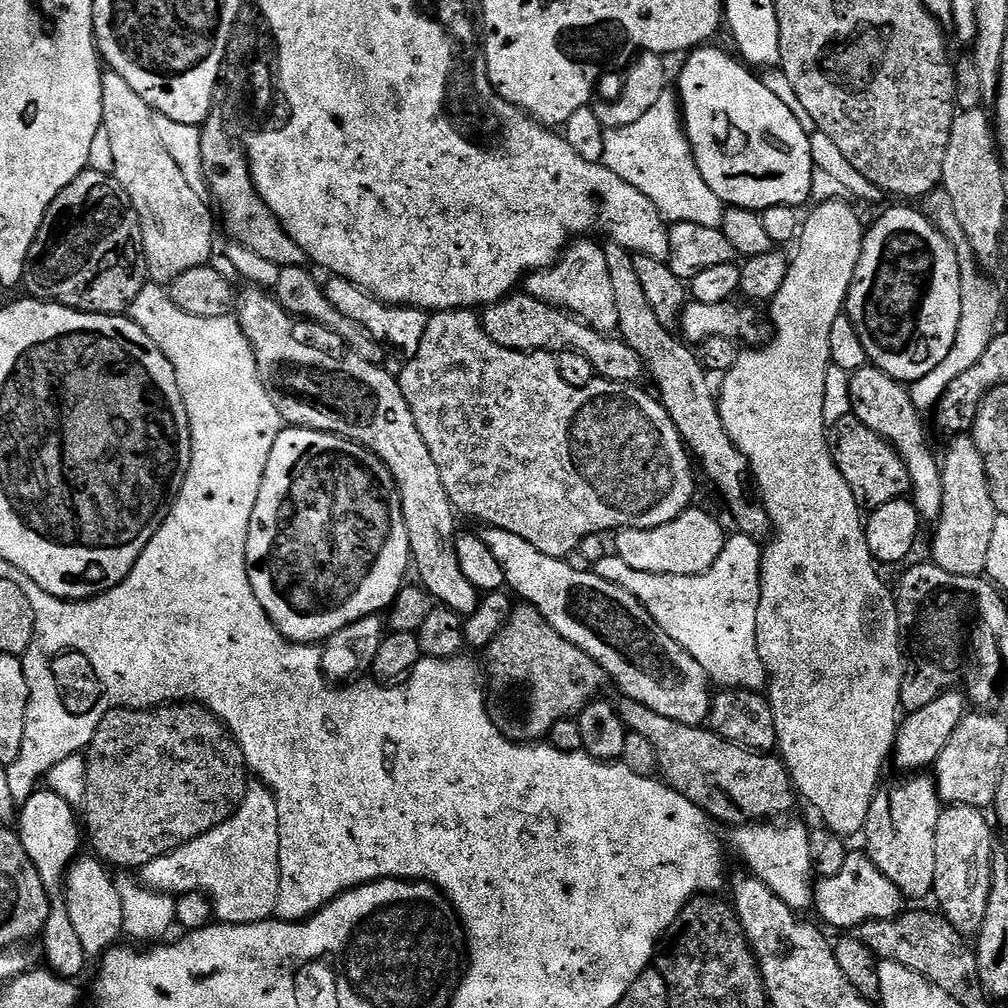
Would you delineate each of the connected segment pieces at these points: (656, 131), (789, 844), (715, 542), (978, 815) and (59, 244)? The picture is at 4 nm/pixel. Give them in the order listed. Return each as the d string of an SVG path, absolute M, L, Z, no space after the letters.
M675 91L664 92L638 122L607 129L604 140L602 163L614 170L622 182L634 186L634 190L642 190L642 194L658 206L665 220L672 224L694 222L698 226L720 227L726 205L710 186L706 186L706 178L702 178L698 170L688 136L684 133L684 117Z
M792 824L789 828L768 828L772 826L756 826L751 829L752 836L744 840L744 860L748 863L747 868L753 875L759 877L786 906L790 906L793 912L804 914L804 911L811 909L814 904L814 873L812 863L810 862L810 838L808 837L809 829L803 828L800 824Z
M693 506L674 522L666 522L657 528L638 530L621 528L615 533L616 550L614 555L626 562L631 569L642 570L647 574L674 574L675 576L697 576L708 572L718 554L722 554L726 531L708 512Z
M948 806L940 813L938 830L934 838L934 900L940 903L939 911L961 934L975 934L980 931L982 918L986 918L986 902L990 902L992 881L992 828L983 811L979 808Z
M85 170L54 198L46 210L42 226L30 246L24 267L23 287L33 300L46 300L79 312L97 312L103 316L124 314L131 309L138 290L148 280L148 267L144 257L142 226L130 198L122 190L115 175Z

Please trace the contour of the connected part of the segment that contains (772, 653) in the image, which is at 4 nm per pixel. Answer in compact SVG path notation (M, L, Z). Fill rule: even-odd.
M847 199L831 200L825 204L816 204L813 212L803 221L798 243L795 245L796 257L791 257L786 274L786 282L782 282L782 290L770 302L770 323L774 335L763 346L752 346L741 351L738 362L730 371L723 373L721 384L718 384L718 403L722 414L722 426L726 430L731 447L748 459L752 468L752 478L758 489L760 501L764 504L766 514L772 522L772 534L763 545L764 557L760 563L760 605L757 618L757 650L764 668L768 672L766 699L772 706L774 726L776 727L776 743L779 755L785 768L792 778L795 791L804 796L816 807L823 823L831 832L838 836L851 838L852 835L863 833L864 823L870 814L872 799L875 798L880 784L880 771L884 763L889 763L894 752L896 729L902 716L900 693L905 691L904 656L902 637L900 634L900 619L896 609L896 597L893 589L884 585L882 577L876 573L878 561L870 554L870 546L866 542L865 517L860 517L861 504L856 501L850 486L846 486L846 478L832 461L832 452L828 448L829 429L822 418L822 398L826 394L826 370L833 367L830 358L830 329L834 326L834 318L845 311L848 291L854 278L854 270L858 266L858 258L862 254L866 224L860 221L860 216L848 205Z

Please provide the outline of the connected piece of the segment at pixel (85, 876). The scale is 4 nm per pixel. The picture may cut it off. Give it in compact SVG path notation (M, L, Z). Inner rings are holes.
M81 855L68 869L64 901L70 914L70 922L74 922L74 931L82 942L85 957L100 958L119 941L116 939L121 939L124 931L122 898L116 889L114 876L108 873L111 871L99 859L87 855Z

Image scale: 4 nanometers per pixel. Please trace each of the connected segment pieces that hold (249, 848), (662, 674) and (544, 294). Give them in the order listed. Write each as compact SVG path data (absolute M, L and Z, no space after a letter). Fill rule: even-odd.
M263 782L249 783L232 817L170 854L154 858L154 862L139 869L138 876L144 887L152 889L153 892L203 892L212 902L215 919L222 924L253 924L269 919L276 911L280 893L280 823L278 802L272 789Z
M485 527L482 532L486 546L490 546L490 550L494 553L494 558L498 558L498 562L504 571L504 583L521 601L527 602L532 607L539 610L542 618L546 618L546 622L550 622L550 626L554 626L554 630L558 630L558 634L562 634L562 638L566 638L574 646L578 646L578 650L582 650L591 660L594 661L602 669L605 677L609 681L612 680L625 693L627 699L634 700L636 703L646 706L650 710L654 710L654 714L662 714L662 718L674 718L674 722L682 722L686 726L701 727L707 721L708 715L712 712L712 701L714 699L714 688L710 683L706 670L702 670L702 666L698 666L698 662L694 662L694 658L682 646L678 646L678 642L674 642L674 638L670 638L663 630L654 622L654 618L650 618L650 614L644 608L642 602L638 600L629 590L624 590L622 586L615 585L614 582L608 582L602 577L596 576L592 570L583 572L580 568L575 568L574 565L568 564L567 559L558 556L547 556L538 550L538 546L534 546L530 542L526 542L526 538L518 538L518 534L510 534L501 528Z
M577 238L564 249L559 260L550 268L529 272L522 288L535 300L552 304L572 313L576 319L594 330L609 334L617 331L618 309L614 306L614 289L610 282L610 270L606 266L603 247L592 238Z

